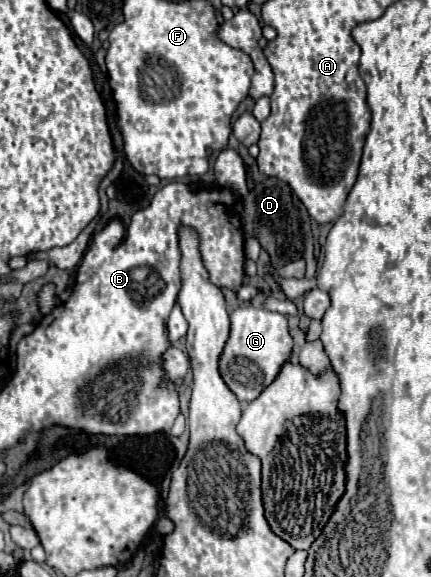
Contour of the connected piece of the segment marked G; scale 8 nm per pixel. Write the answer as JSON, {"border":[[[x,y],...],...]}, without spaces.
{"border":[[[242,304],[230,314],[230,324],[230,338],[220,358],[220,374],[240,402],[252,402],[274,382],[280,368],[292,356],[294,342],[288,332],[288,318],[278,312]]]}

